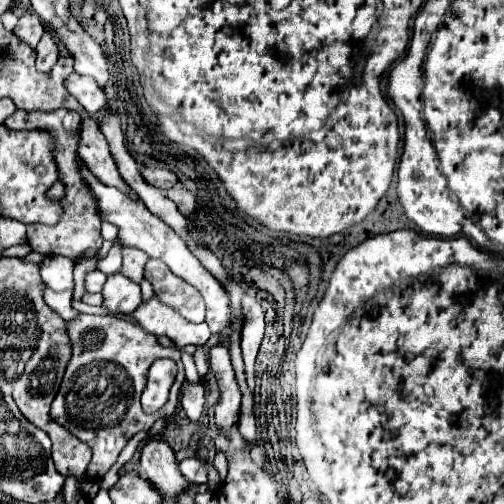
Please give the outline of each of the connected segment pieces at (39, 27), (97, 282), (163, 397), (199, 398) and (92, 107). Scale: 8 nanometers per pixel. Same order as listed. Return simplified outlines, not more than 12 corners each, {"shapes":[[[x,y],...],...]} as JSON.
{"shapes":[[[36,14],[18,20],[14,32],[32,48],[45,27]],[[102,272],[86,276],[86,290],[100,292],[106,276]],[[164,358],[150,366],[142,392],[144,412],[166,404],[176,378],[176,362]],[[188,386],[182,394],[182,408],[190,422],[204,412],[204,388]],[[70,74],[66,90],[88,110],[108,104],[90,76]]]}

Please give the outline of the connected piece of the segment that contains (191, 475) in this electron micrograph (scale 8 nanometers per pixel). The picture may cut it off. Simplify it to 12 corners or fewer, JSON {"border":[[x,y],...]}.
{"border":[[196,456],[180,462],[180,472],[194,484],[208,482],[204,460]]}

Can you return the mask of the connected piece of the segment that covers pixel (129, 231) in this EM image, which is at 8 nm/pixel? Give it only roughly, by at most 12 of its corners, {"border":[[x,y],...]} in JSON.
{"border":[[82,168],[102,220],[126,246],[162,260],[206,302],[206,324],[222,334],[230,300],[182,236],[142,202]]}

